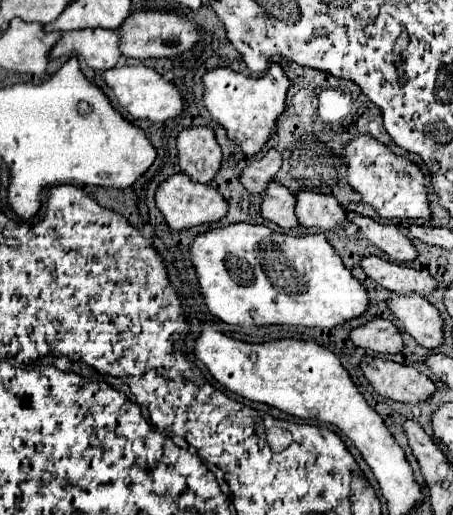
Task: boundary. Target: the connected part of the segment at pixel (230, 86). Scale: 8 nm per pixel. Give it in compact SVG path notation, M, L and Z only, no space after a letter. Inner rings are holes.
M272 63L268 73L260 77L248 77L232 71L230 67L216 67L204 73L202 85L202 101L212 119L226 129L228 139L232 139L246 155L256 155L274 133L276 119L284 111L284 99L290 83L282 67Z

